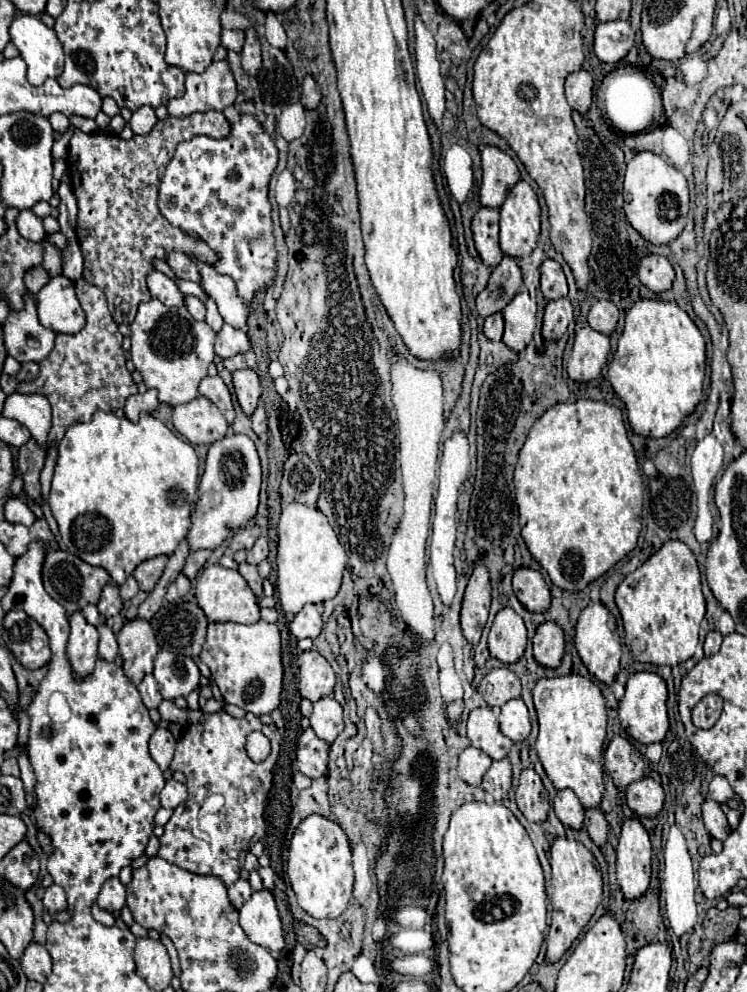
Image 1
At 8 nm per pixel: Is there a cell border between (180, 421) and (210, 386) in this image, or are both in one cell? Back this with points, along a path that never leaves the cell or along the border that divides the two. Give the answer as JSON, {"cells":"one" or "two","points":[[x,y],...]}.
{"cells":"two","points":[[199,395],[212,401],[219,408],[227,423],[230,424]]}

